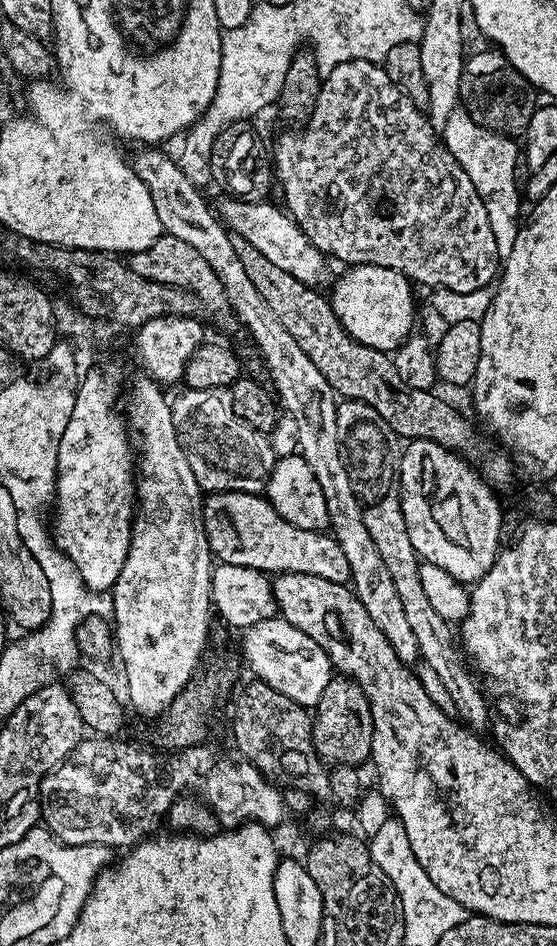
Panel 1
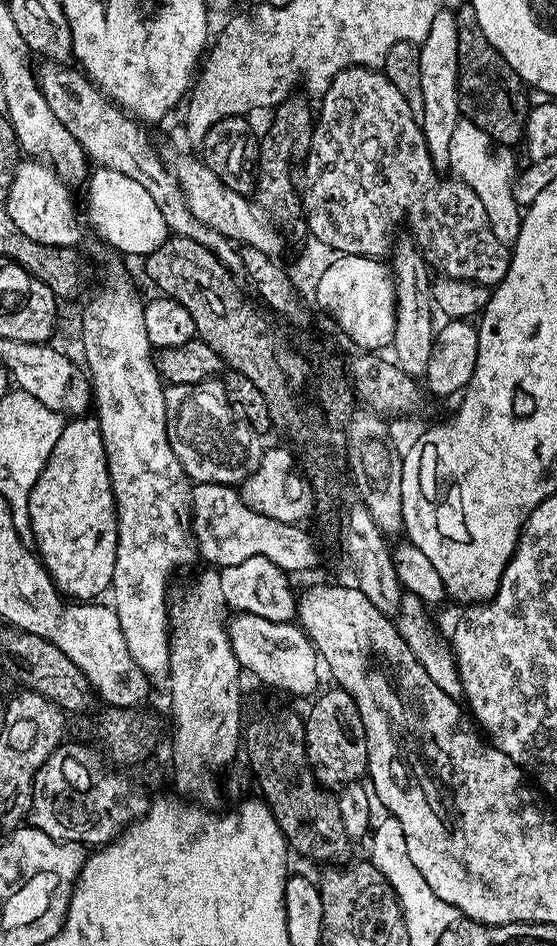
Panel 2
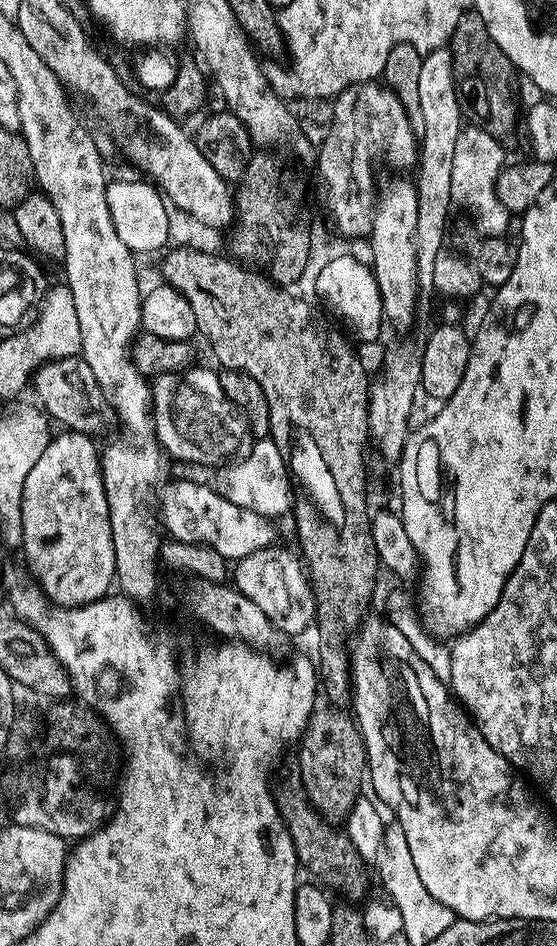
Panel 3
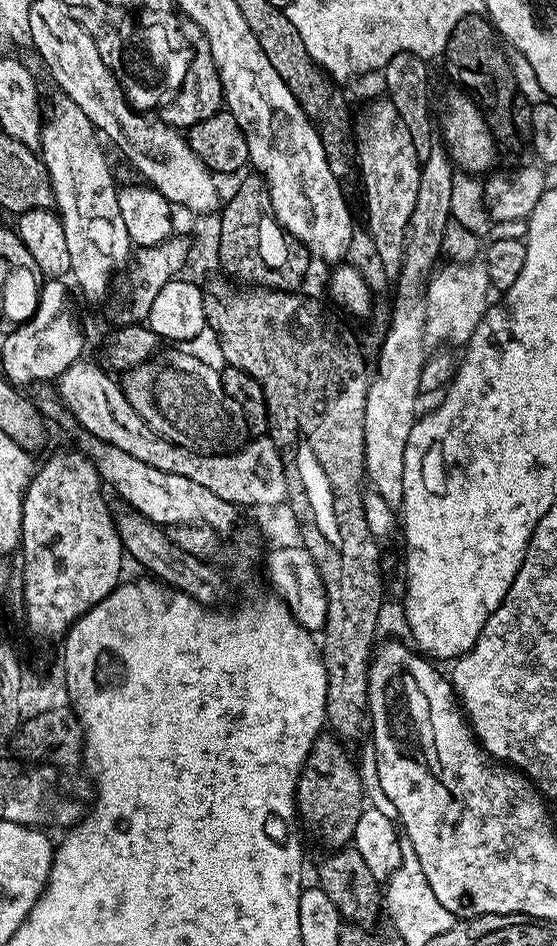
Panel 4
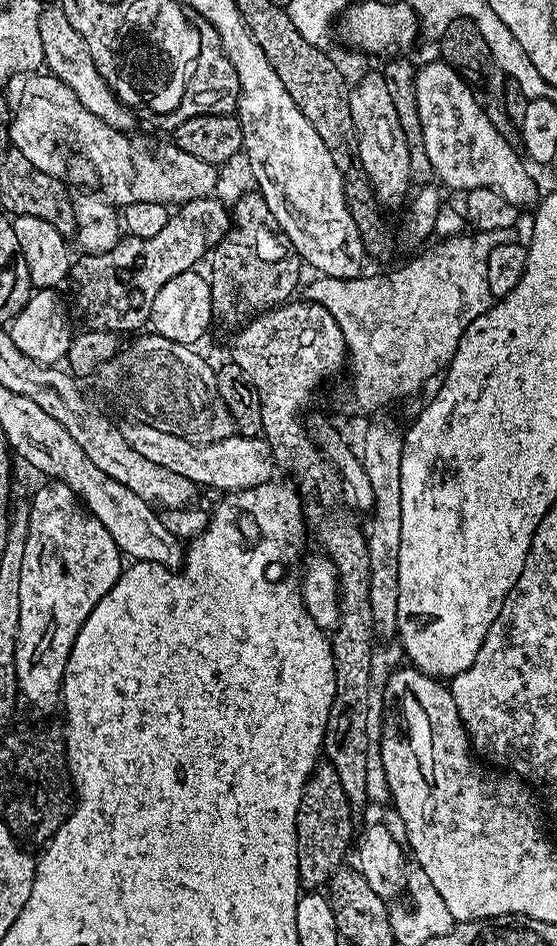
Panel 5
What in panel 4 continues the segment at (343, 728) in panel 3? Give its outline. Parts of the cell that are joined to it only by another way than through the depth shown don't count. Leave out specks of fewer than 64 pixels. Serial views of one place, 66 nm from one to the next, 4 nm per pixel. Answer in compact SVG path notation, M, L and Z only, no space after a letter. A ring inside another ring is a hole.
M335 735L317 736L296 783L294 800L299 808L298 816L304 819L305 826L328 850L339 850L352 844L352 835L362 811L361 805L365 803L360 772L343 747L347 748Z

